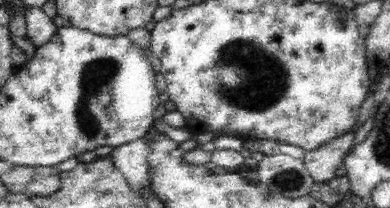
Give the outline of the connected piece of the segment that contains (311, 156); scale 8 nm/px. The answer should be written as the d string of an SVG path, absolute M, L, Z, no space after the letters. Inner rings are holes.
M348 129L329 142L305 151L304 163L314 184L328 183L336 177L335 172L343 167L344 158L350 154L353 133Z

